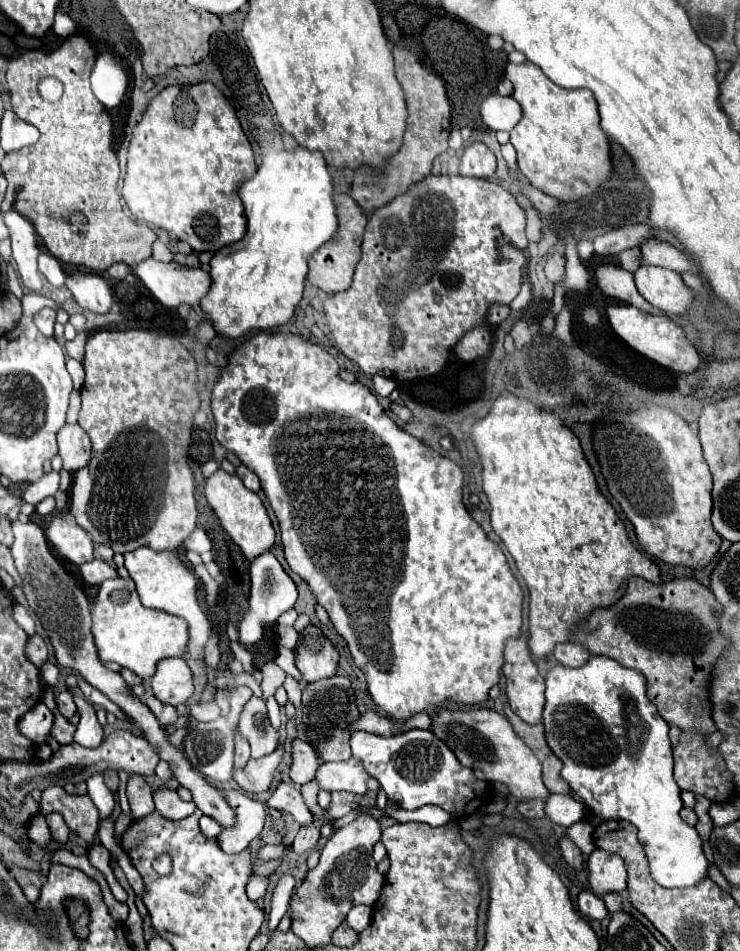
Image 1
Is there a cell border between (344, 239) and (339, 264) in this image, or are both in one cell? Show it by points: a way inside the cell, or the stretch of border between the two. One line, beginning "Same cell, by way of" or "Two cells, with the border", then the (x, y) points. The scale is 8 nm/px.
Same cell, by way of (344, 252)

